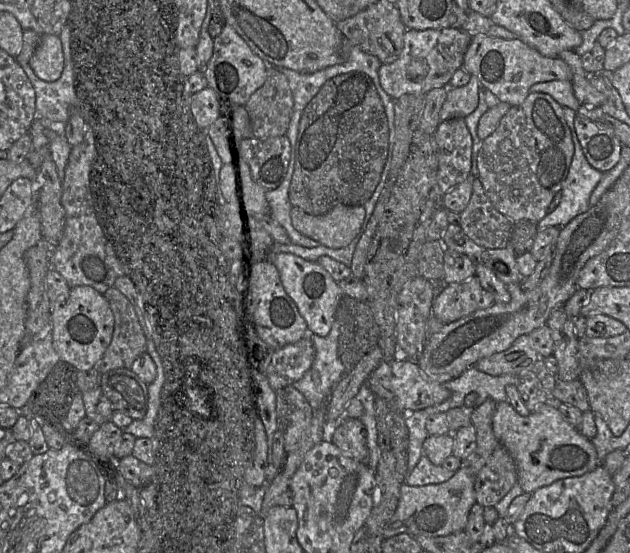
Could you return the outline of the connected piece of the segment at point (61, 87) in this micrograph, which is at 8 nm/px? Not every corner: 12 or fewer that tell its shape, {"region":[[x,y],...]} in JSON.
{"region":[[68,25],[58,37],[63,71],[54,82],[21,67],[35,92],[36,118],[62,129],[76,109]]}

